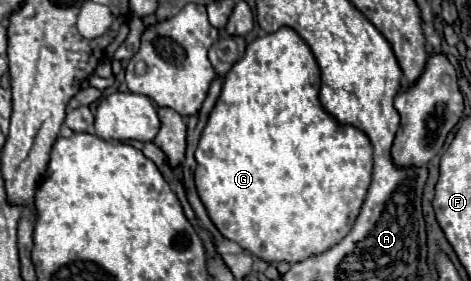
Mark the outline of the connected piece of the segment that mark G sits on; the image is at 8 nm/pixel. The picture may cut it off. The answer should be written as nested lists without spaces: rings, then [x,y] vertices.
[[[289,26],[279,28],[273,34],[265,34],[261,38],[255,38],[251,44],[247,44],[247,50],[243,54],[243,58],[233,64],[233,68],[227,72],[225,80],[223,80],[223,88],[221,94],[209,114],[207,126],[201,134],[199,140],[199,152],[197,152],[197,170],[195,170],[195,186],[197,192],[201,196],[201,202],[205,204],[213,224],[219,228],[219,232],[227,238],[233,240],[237,244],[241,244],[243,248],[247,248],[249,252],[253,252],[255,256],[267,260],[267,262],[299,262],[305,260],[307,256],[325,252],[327,248],[335,246],[339,240],[343,240],[351,226],[355,224],[355,218],[361,210],[363,198],[367,194],[367,188],[371,184],[371,170],[373,170],[373,150],[371,150],[371,142],[367,138],[367,134],[355,126],[349,124],[341,124],[339,120],[335,120],[319,102],[319,86],[321,86],[321,76],[319,76],[319,66],[309,50],[309,46],[303,42],[303,38]]]

